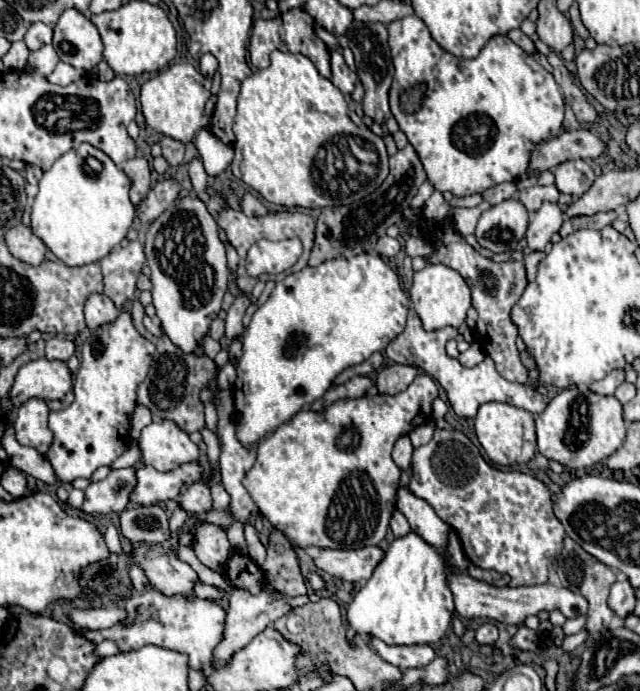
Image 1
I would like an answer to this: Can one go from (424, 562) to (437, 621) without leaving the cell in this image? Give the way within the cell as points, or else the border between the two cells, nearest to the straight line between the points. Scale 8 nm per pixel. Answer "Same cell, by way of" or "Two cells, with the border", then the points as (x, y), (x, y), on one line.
Same cell, by way of (419, 604)

